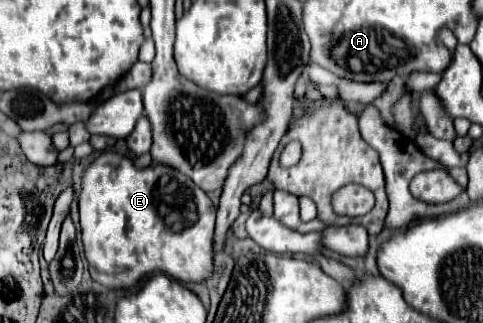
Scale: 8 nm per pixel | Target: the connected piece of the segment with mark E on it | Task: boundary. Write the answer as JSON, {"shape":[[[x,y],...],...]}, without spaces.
{"shape":[[[103,153],[99,155],[85,171],[83,175],[83,185],[81,185],[81,197],[79,197],[79,213],[81,213],[81,241],[83,241],[83,253],[85,259],[89,263],[89,273],[91,277],[111,289],[129,289],[133,285],[137,285],[145,275],[151,273],[165,273],[167,277],[173,277],[181,283],[203,283],[213,275],[213,233],[215,233],[215,207],[211,203],[211,199],[207,197],[205,191],[201,191],[199,187],[193,185],[193,181],[189,177],[185,177],[183,173],[179,173],[173,167],[167,165],[155,165],[155,167],[147,167],[147,169],[137,169],[133,165],[131,159],[121,157],[117,153]]]}

